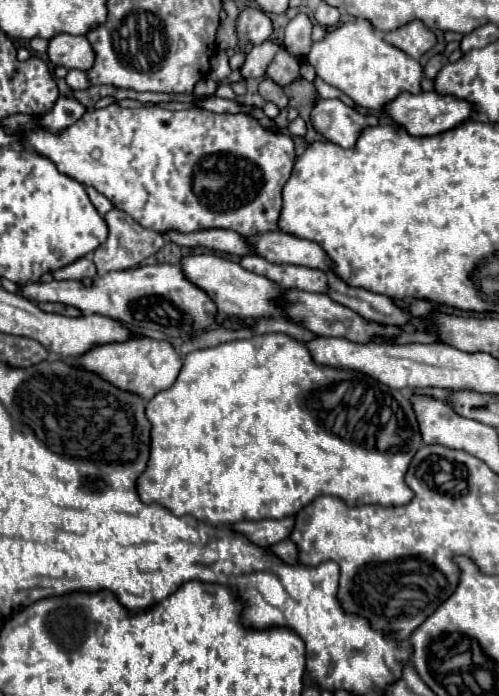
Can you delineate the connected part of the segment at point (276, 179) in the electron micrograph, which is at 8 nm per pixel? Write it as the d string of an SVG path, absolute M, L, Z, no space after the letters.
M109 104L107 108L87 112L79 122L75 122L69 130L65 130L59 136L49 134L45 130L33 130L23 138L23 146L35 148L39 154L43 154L51 162L55 162L59 172L75 178L77 182L81 182L85 186L93 186L95 190L105 194L113 202L115 208L133 216L141 226L157 230L161 234L171 232L171 230L181 232L181 234L189 234L189 232L197 232L197 230L225 228L225 230L235 230L241 236L259 236L259 234L265 234L265 232L279 230L279 216L281 216L281 206L283 206L281 190L283 190L285 182L289 180L293 164L295 164L295 144L293 144L291 136L285 136L281 132L273 132L273 130L263 128L249 114L213 114L213 112L207 112L207 110L201 110L201 108L189 108L189 110L173 112L173 110L165 110L165 108L159 108L159 106L121 108L119 104Z

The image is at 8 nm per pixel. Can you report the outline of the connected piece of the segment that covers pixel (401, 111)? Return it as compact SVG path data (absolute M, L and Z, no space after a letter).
M421 92L421 94L399 94L393 102L383 106L383 112L403 130L407 130L411 136L435 136L445 130L451 130L453 126L469 120L473 106L465 100L453 98L453 96L439 96L435 92Z

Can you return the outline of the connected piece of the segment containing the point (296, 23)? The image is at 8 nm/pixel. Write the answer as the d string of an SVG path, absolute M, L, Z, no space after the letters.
M297 14L285 28L285 48L291 54L305 56L311 46L311 18L307 14Z

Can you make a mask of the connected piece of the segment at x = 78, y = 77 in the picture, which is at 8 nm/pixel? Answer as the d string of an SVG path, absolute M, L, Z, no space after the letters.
M71 70L67 76L65 76L65 82L69 84L69 88L73 90L83 90L89 86L89 80L85 78L85 74L81 70Z

